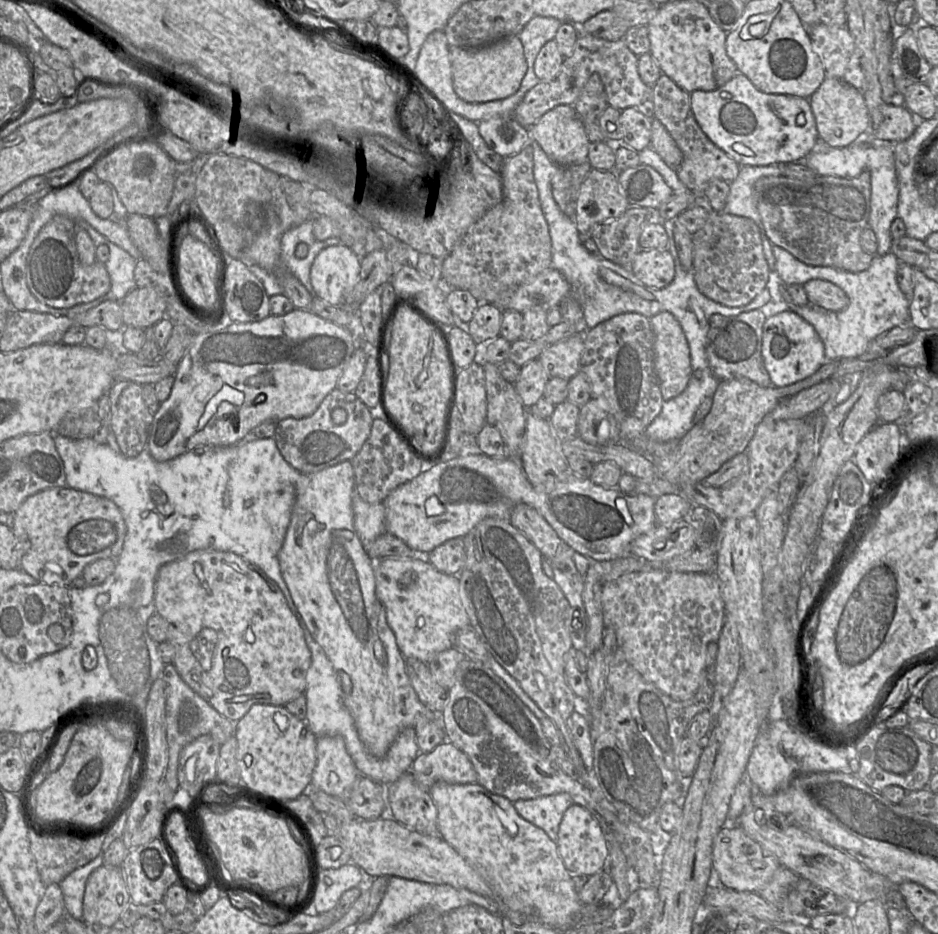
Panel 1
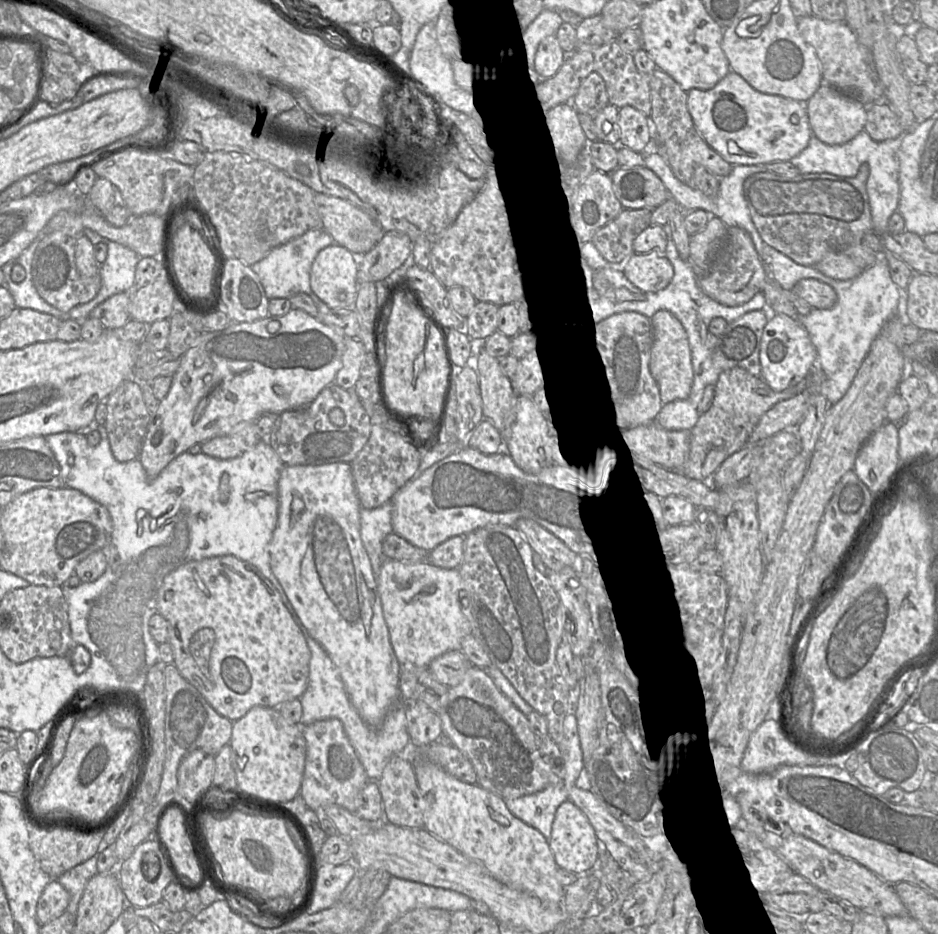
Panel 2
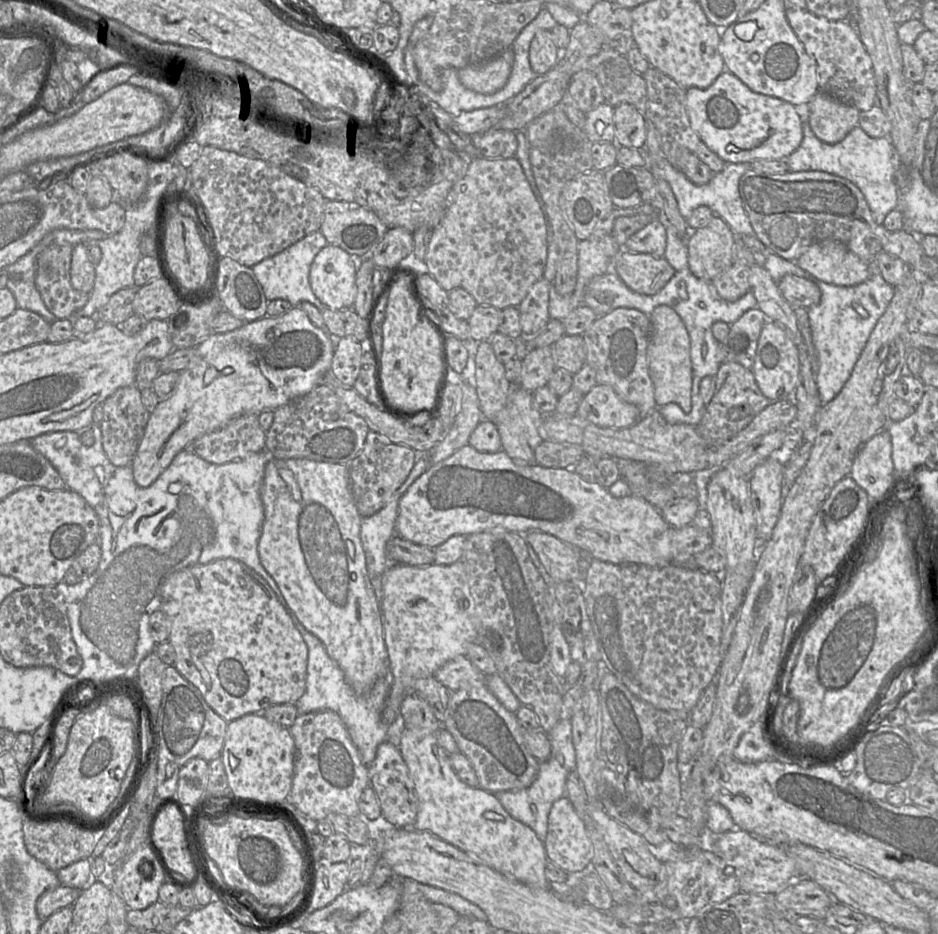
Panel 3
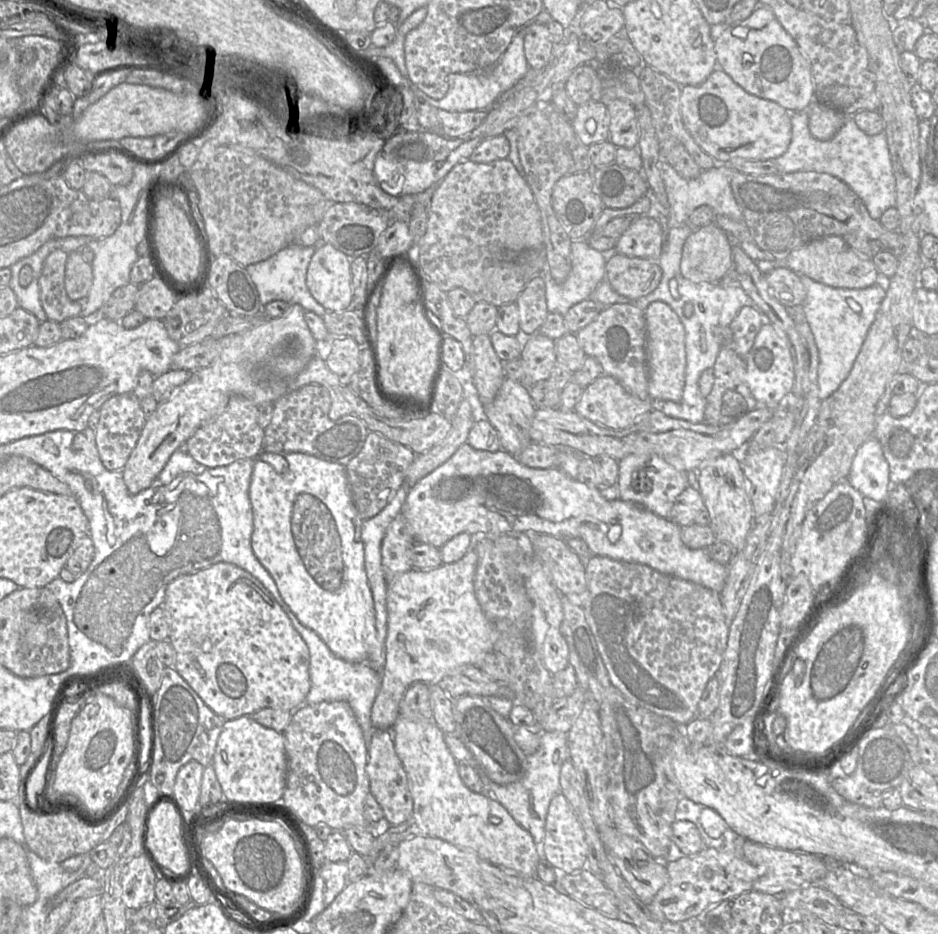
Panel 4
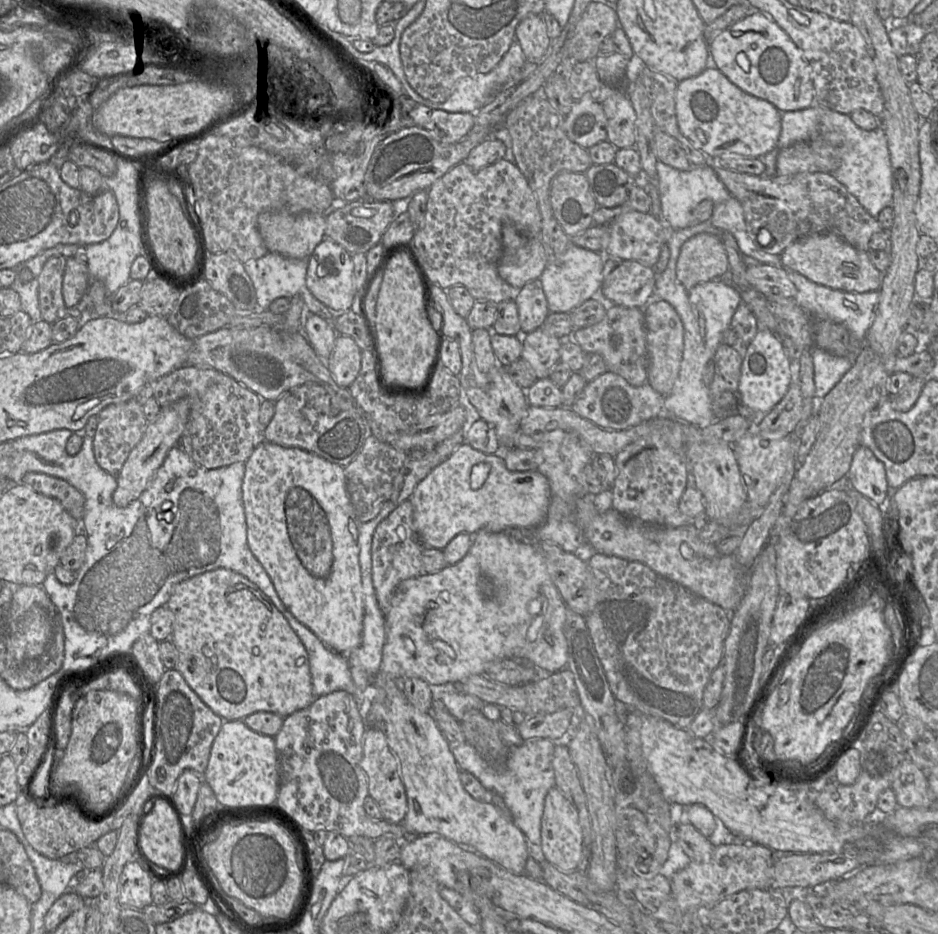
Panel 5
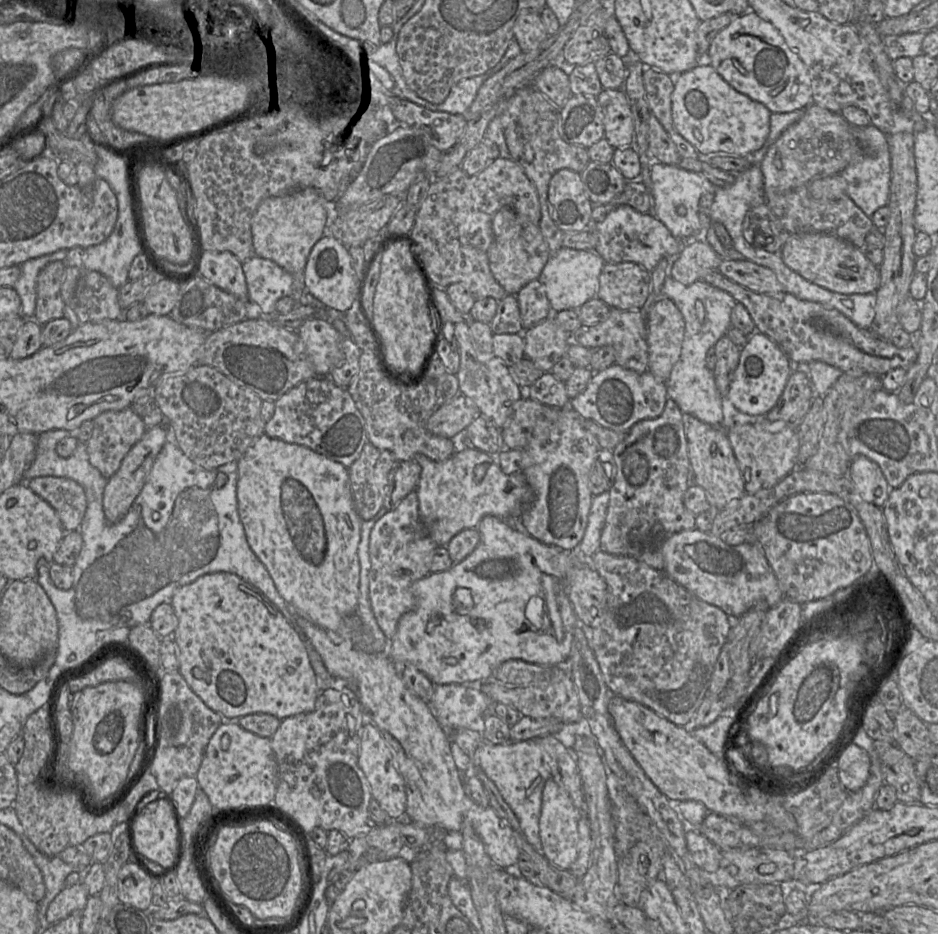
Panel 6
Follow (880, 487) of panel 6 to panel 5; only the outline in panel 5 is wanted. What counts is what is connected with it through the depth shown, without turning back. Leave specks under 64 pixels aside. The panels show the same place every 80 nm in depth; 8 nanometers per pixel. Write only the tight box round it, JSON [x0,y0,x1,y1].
[847,445,890,506]

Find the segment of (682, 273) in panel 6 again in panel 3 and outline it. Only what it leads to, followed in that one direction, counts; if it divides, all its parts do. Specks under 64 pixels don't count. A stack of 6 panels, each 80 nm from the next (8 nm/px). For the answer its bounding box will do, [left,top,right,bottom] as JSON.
[687,215,735,281]

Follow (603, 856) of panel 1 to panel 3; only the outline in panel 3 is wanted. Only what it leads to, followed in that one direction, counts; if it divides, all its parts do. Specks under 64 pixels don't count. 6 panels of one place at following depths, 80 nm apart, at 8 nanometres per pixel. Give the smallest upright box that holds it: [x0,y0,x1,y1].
[544,796,593,874]

